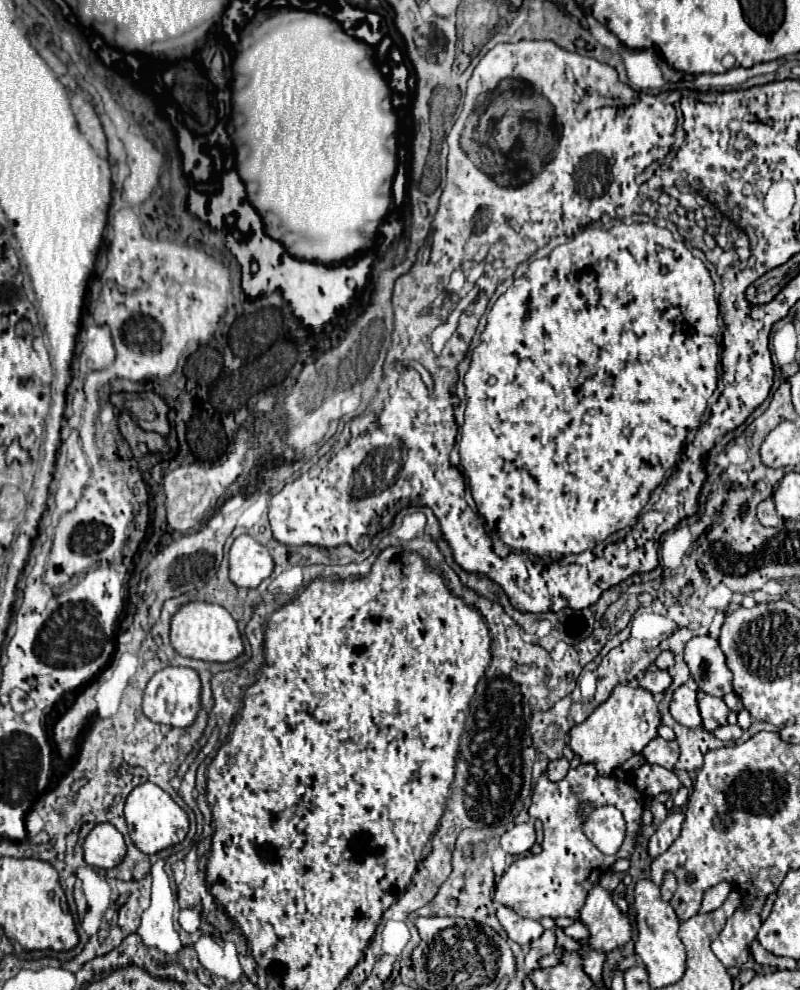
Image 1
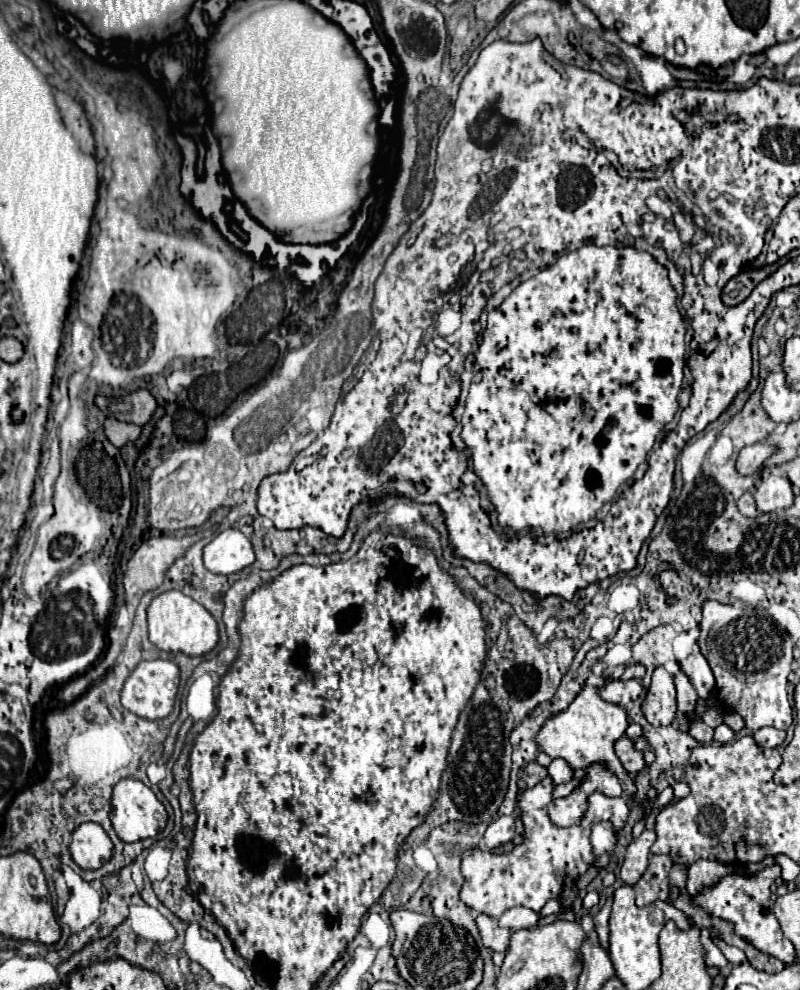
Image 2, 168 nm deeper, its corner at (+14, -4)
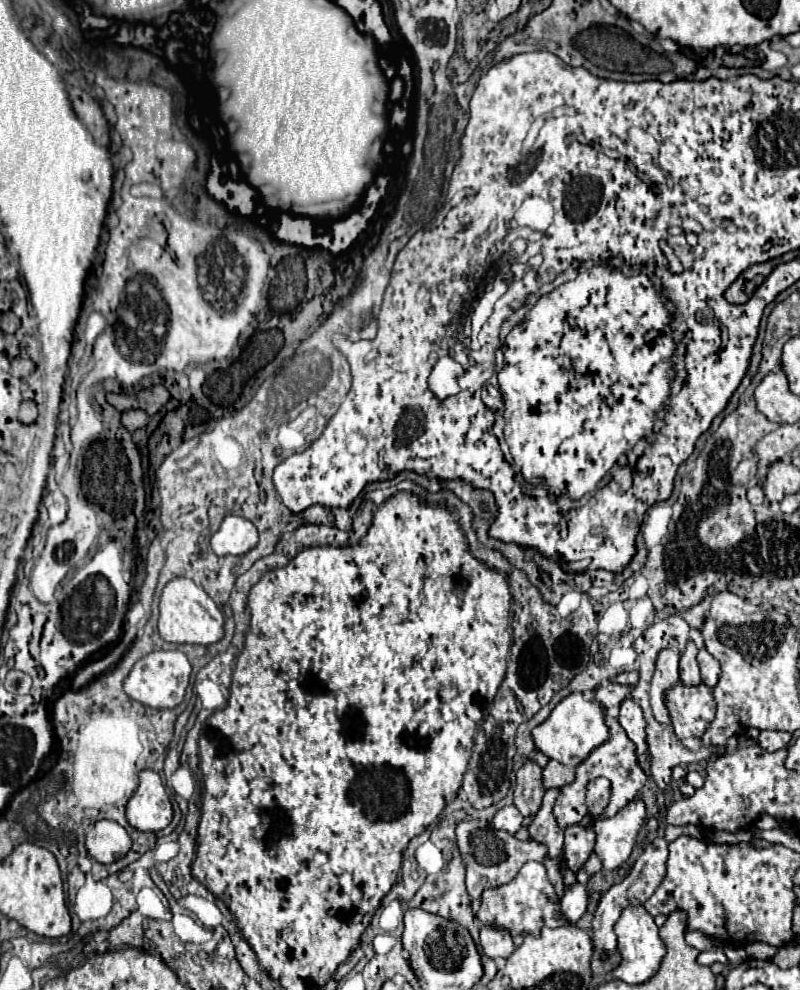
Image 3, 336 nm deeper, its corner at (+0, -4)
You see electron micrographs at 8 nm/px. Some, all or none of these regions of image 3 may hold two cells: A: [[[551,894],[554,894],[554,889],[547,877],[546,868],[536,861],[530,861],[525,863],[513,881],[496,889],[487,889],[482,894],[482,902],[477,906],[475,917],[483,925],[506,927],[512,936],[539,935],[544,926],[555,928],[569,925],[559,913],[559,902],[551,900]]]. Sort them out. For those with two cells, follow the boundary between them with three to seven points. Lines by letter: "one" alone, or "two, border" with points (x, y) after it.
A: one

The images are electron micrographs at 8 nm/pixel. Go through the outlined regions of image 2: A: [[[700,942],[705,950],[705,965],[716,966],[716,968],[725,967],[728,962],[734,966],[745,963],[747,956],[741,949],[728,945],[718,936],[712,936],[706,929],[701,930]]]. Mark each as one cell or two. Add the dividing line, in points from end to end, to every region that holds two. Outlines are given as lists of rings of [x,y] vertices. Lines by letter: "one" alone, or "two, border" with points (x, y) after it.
A: two, border (712, 936), (712, 941), (728, 961)

